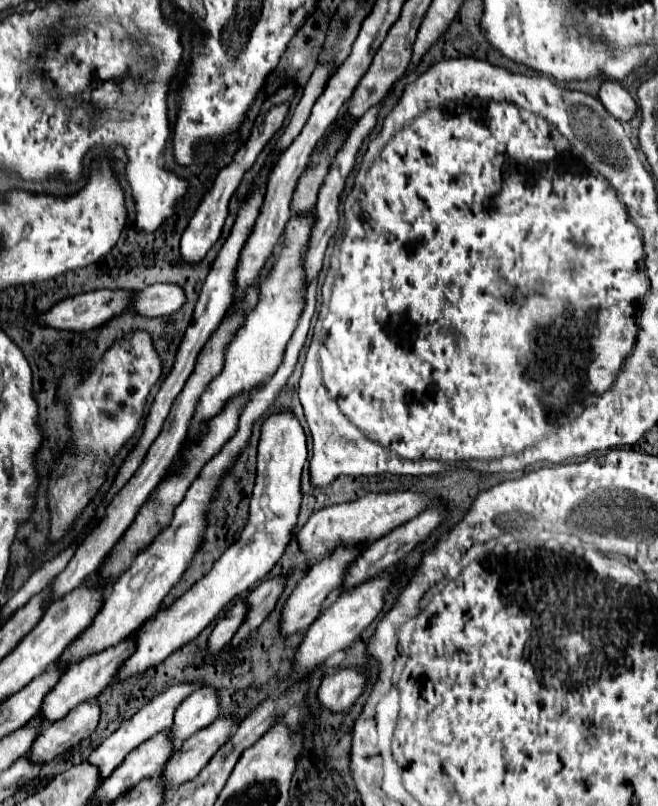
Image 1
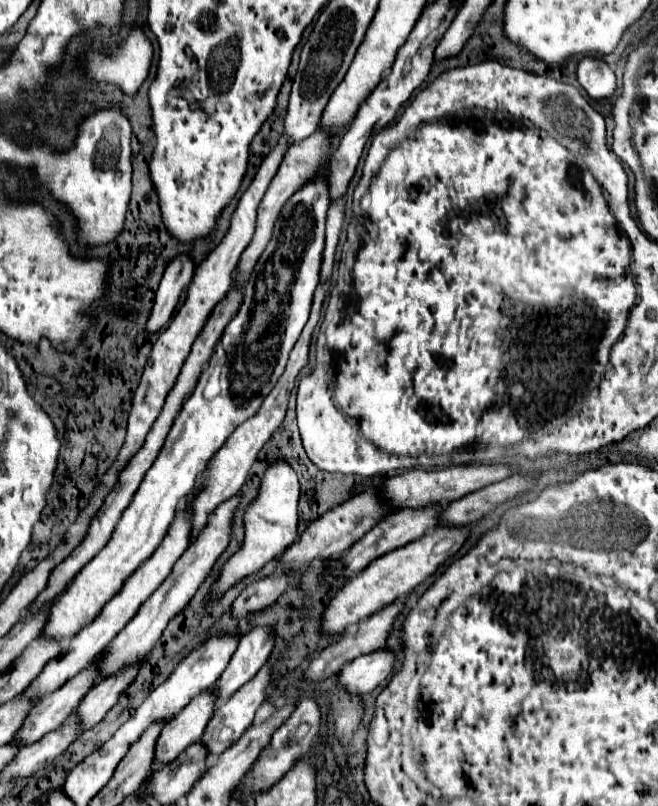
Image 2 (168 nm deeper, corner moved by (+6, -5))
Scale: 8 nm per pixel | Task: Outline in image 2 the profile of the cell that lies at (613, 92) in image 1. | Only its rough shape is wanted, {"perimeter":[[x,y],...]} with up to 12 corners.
{"perimeter":[[580,58],[576,78],[592,98],[606,98],[616,76],[606,60]]}

